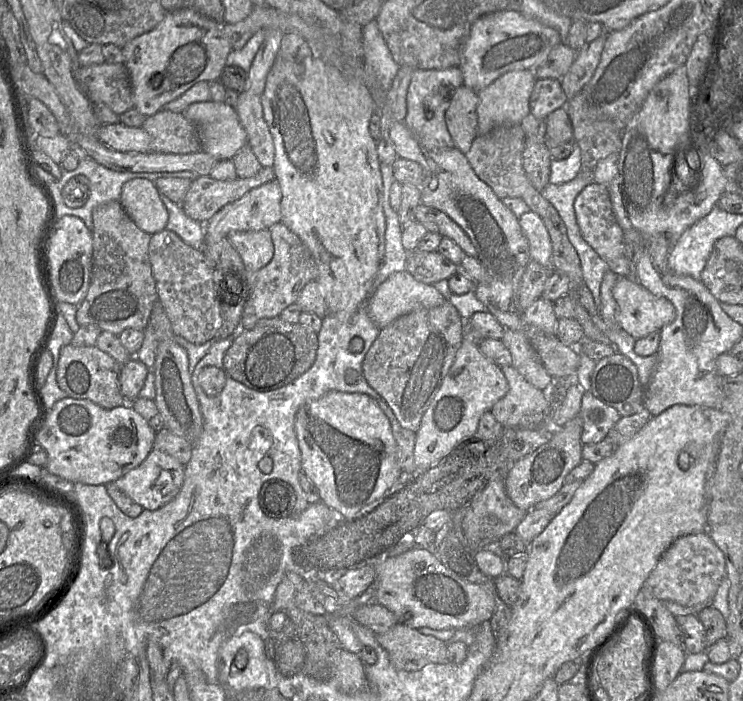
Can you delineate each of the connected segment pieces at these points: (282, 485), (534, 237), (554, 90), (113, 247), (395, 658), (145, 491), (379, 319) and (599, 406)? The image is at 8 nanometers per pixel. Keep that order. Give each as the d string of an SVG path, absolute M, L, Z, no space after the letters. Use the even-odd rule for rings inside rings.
M280 479L266 481L259 493L263 512L274 519L291 517L297 503L293 487Z
M530 210L518 222L529 243L530 259L551 268L552 245L542 218Z
M537 79L530 95L529 113L545 121L550 113L565 107L567 102L568 99L558 79Z
M109 201L92 212L93 255L90 286L78 306L76 321L80 326L95 325L117 336L128 328L144 331L154 303L158 300L149 261L150 234L141 230L119 201Z
M400 623L385 633L377 634L376 639L399 670L417 671L430 664L449 661L445 642Z
M152 449L146 459L136 468L130 470L115 485L135 503L144 509L153 511L166 505L180 492L185 477L185 466L174 457L160 450Z
M405 270L390 275L377 285L364 307L381 330L402 315L419 308L440 306L445 300L433 285L417 281Z
M586 391L581 400L577 415L582 419L581 442L583 445L595 444L607 437L610 429L619 421L621 415L611 406Z

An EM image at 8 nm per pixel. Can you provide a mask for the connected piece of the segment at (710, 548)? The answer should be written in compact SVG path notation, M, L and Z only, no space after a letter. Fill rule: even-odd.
M699 532L678 538L662 555L645 586L663 602L674 602L691 609L711 604L717 589L727 576L726 558L709 532Z

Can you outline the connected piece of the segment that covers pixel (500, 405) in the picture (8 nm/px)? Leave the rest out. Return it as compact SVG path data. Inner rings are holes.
M502 366L509 389L506 395L496 402L490 412L505 428L519 428L521 420L530 415L547 414L548 400L542 390L531 385L513 366Z

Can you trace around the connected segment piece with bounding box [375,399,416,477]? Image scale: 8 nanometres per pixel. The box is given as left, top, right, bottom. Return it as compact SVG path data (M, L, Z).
M375 399L389 419L392 434L397 444L398 463L402 473L413 474L416 476L414 464L414 447L416 442L416 432L403 428L398 420L393 416L393 411L387 403L381 399Z

